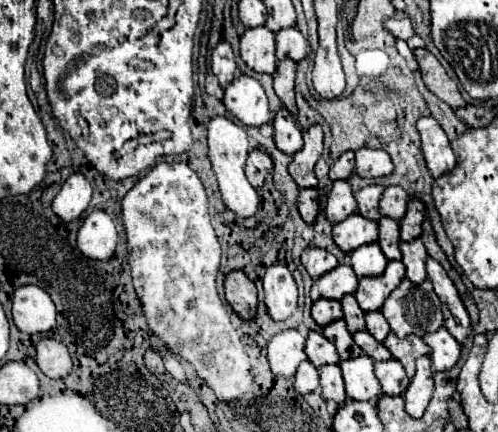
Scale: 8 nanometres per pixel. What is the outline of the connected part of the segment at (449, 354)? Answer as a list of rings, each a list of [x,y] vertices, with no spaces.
[[[446,327],[424,335],[424,341],[432,347],[432,371],[448,371],[456,365],[460,357],[460,343],[448,333]]]

